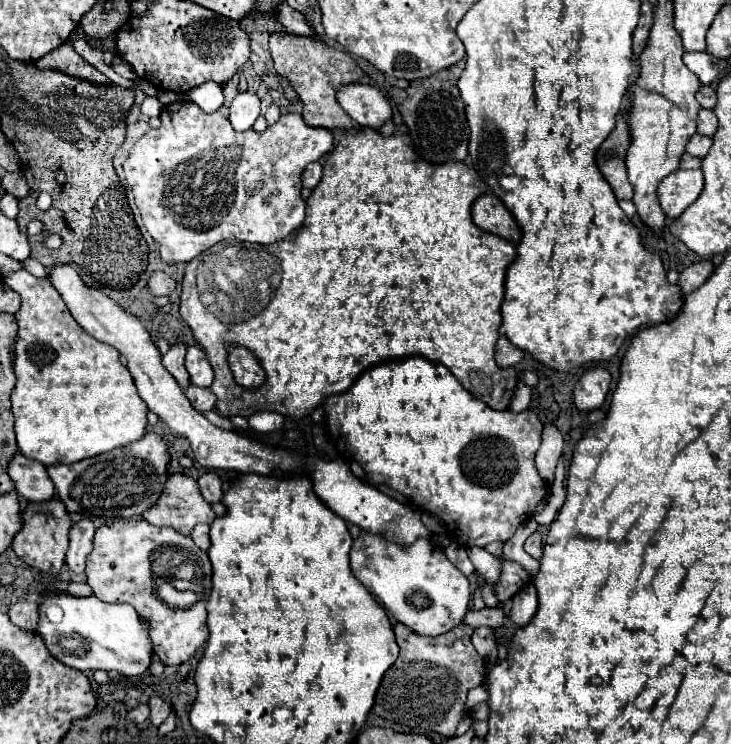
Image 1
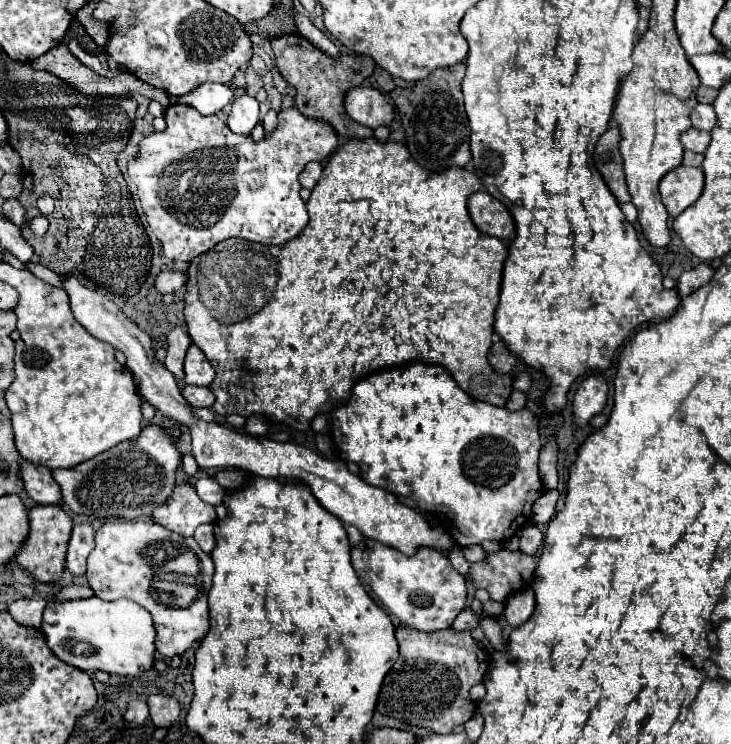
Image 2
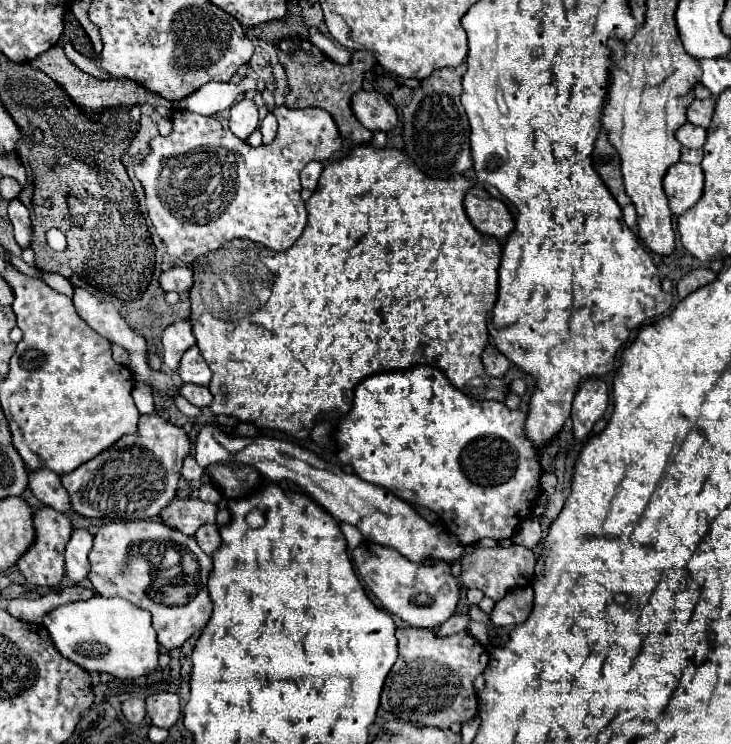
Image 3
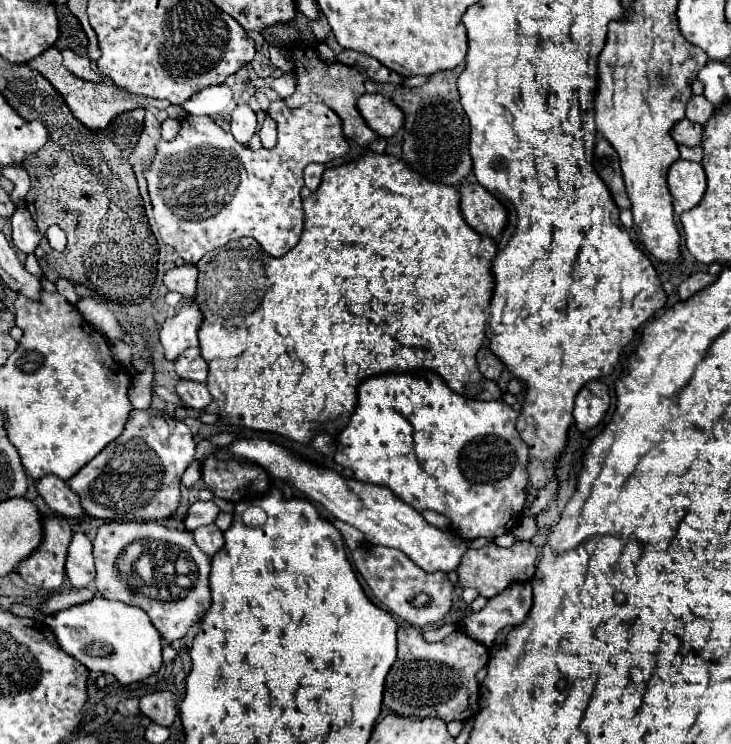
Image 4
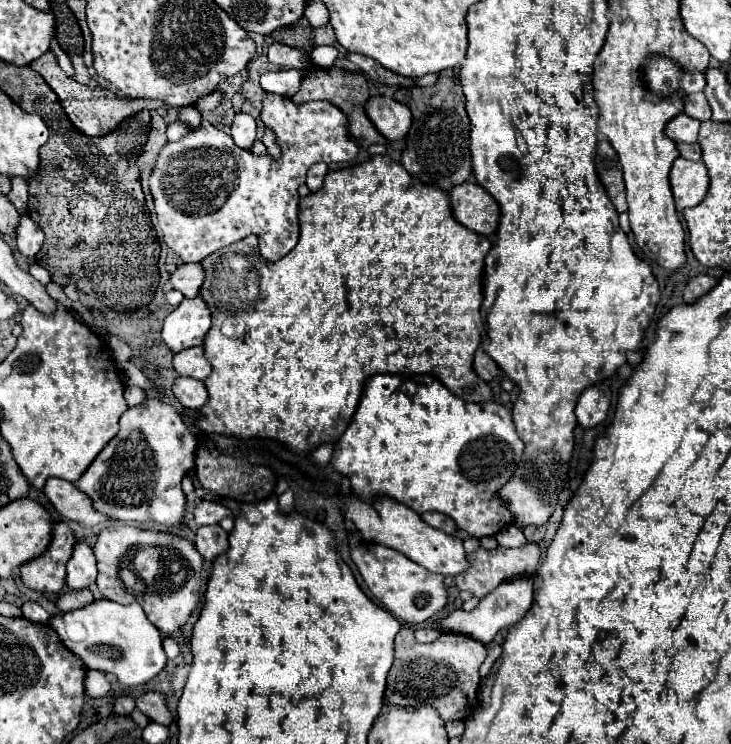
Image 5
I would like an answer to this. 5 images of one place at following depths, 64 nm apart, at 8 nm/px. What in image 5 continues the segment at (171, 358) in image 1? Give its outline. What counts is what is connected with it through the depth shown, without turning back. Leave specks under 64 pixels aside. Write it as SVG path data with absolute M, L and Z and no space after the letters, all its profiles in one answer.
M200 296L184 298L180 306L166 316L162 338L172 352L202 346L206 332L210 330L210 322L210 308Z

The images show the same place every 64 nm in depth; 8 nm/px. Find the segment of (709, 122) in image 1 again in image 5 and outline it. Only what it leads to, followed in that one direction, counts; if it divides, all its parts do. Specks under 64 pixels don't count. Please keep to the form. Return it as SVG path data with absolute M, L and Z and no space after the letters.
M698 92L698 94L692 94L692 96L686 96L684 100L684 112L700 122L706 122L710 120L710 104L704 96L704 92Z

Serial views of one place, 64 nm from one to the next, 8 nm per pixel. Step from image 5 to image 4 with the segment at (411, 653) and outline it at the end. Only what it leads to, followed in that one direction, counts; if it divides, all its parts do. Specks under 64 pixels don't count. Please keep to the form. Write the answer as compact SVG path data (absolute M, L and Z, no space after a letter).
M398 628L398 658L388 672L384 706L400 716L436 716L444 722L468 720L478 712L476 672L488 664L488 648L464 632L452 632L440 642L426 642L418 628Z

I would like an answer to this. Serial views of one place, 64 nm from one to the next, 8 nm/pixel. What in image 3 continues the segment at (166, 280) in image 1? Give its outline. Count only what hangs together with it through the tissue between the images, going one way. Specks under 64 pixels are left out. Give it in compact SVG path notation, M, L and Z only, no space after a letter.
M178 266L178 268L166 270L166 272L160 276L160 286L162 286L166 292L174 290L174 292L182 294L182 292L188 292L188 290L192 288L192 276L194 276L192 268L188 268L188 266Z

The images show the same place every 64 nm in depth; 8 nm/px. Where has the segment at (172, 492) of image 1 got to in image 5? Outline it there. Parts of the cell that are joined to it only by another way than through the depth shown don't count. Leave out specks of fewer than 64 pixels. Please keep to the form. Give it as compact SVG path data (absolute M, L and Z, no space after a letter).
M202 500L196 510L194 510L194 516L196 516L196 522L198 526L204 526L204 524L218 524L220 520L232 516L232 512L218 504L218 502L210 502L210 500Z

